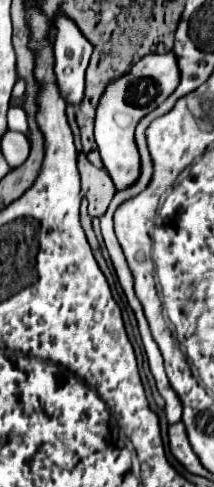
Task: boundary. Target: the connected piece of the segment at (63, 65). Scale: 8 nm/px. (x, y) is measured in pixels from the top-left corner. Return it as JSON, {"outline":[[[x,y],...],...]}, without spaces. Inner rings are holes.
{"outline":[[[57,16],[57,40],[53,46],[55,54],[55,76],[61,98],[79,106],[85,92],[85,68],[91,58],[93,46],[81,34],[81,30],[65,16]]]}

